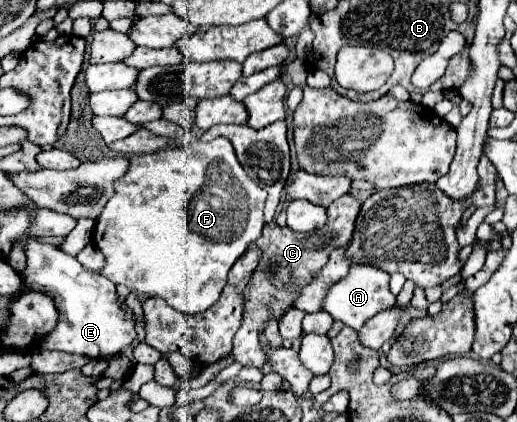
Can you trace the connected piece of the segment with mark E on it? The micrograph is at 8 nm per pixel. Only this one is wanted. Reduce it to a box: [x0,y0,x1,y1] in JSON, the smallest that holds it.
[16,233,136,357]

